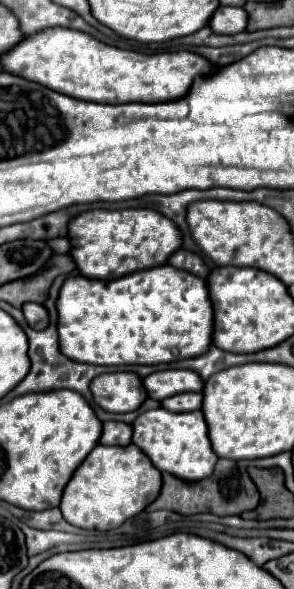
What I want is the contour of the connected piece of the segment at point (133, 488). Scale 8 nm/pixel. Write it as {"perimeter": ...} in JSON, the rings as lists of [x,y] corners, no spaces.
{"perimeter":[[[134,443],[126,447],[96,445],[64,487],[60,511],[68,523],[80,529],[108,531],[146,509],[160,495],[160,489],[160,471],[142,455],[142,451],[138,451],[138,447],[134,447]]]}

